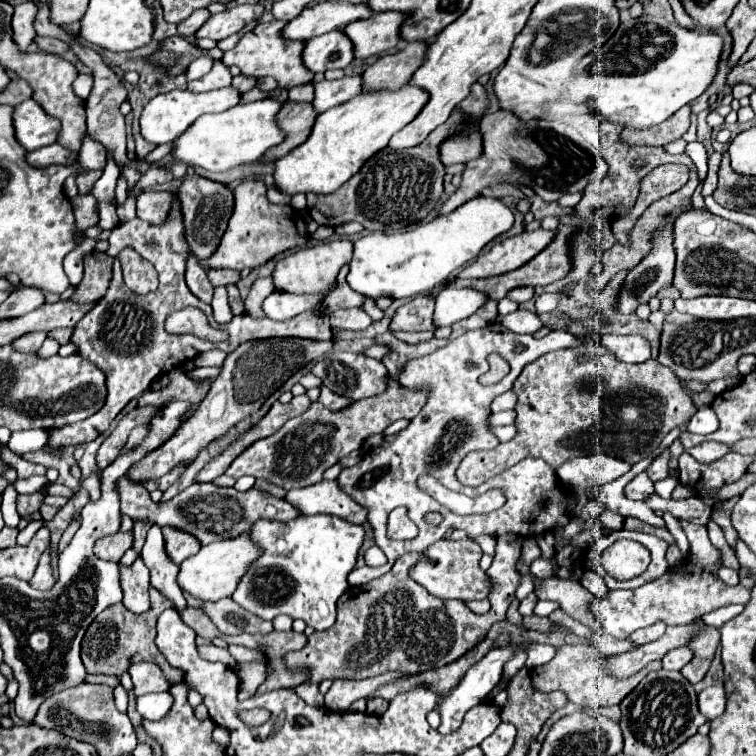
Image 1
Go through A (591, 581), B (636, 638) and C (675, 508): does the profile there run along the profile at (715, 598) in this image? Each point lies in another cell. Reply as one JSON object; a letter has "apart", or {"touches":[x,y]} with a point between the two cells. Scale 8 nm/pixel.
{"A":{"touches":[603,597]},"B":{"touches":[647,626]},"C":{"touches":[692,522]}}

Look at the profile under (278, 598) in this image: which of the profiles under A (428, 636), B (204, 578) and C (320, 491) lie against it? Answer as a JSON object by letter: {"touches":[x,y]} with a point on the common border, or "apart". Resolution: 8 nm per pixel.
{"A":{"touches":[336,612]},"B":{"touches":[253,562]},"C":{"touches":[335,515]}}

